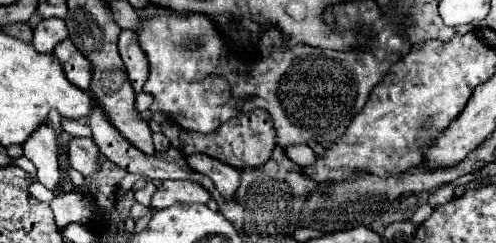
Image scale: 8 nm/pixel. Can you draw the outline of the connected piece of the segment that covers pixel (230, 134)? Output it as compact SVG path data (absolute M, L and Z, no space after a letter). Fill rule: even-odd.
M254 110L250 114L236 116L236 118L228 120L226 124L222 124L212 134L180 132L180 144L182 144L182 152L184 152L185 156L202 152L202 154L208 154L208 156L236 168L236 170L244 170L244 168L258 168L258 166L266 164L272 150L276 148L276 132L274 132L274 128L270 124L268 112Z

